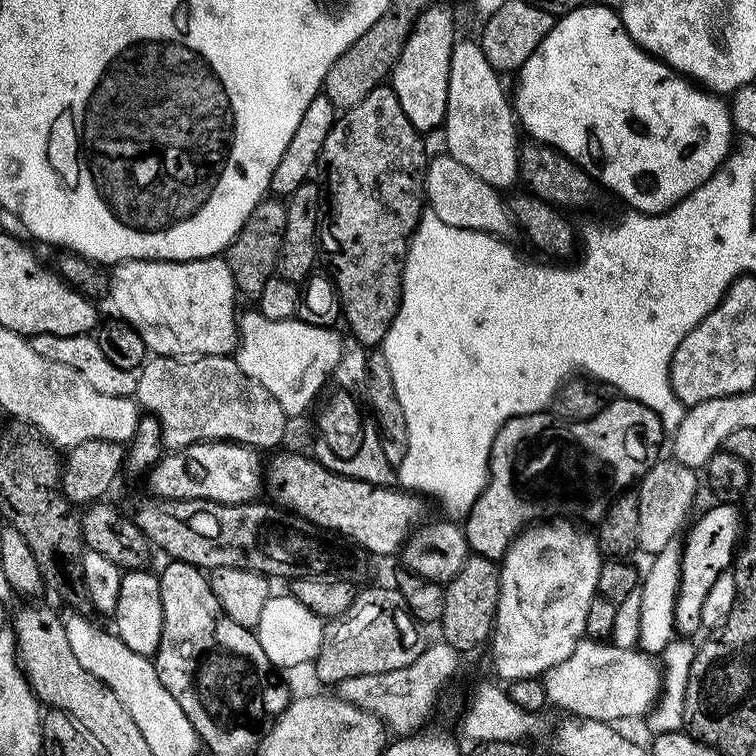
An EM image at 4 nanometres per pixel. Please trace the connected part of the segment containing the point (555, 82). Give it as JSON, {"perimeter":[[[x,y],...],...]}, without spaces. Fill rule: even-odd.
{"perimeter":[[[584,2],[579,8],[559,17],[556,25],[550,30],[550,34],[546,34],[546,38],[542,38],[538,50],[534,50],[534,54],[530,54],[530,58],[526,58],[526,62],[520,67],[518,79],[520,81],[516,84],[514,111],[515,119],[522,125],[523,131],[528,131],[528,136],[533,141],[539,141],[540,144],[548,145],[555,148],[557,152],[563,152],[564,155],[569,156],[593,180],[599,182],[603,187],[605,184],[614,195],[621,196],[628,203],[629,209],[638,212],[659,214],[673,208],[678,201],[686,199],[691,192],[703,186],[720,169],[720,163],[728,157],[728,153],[734,147],[734,139],[732,140],[734,129],[729,105],[725,101],[723,104],[720,101],[723,99],[717,93],[697,86],[687,76],[681,76],[670,65],[664,64],[649,52],[639,48],[634,42],[634,38],[630,38],[626,26],[620,21],[619,11],[615,7],[607,8],[604,4]]]}

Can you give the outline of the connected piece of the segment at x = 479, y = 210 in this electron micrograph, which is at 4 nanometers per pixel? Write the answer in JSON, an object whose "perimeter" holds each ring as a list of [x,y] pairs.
{"perimeter":[[[447,154],[433,155],[424,172],[424,190],[427,207],[446,226],[458,226],[475,232],[489,232],[492,236],[511,237],[514,221],[506,200],[494,185],[488,185],[477,174],[462,166],[461,162]]]}

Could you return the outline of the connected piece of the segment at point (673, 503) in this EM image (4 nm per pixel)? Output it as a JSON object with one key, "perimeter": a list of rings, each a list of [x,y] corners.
{"perimeter":[[[661,458],[638,481],[638,548],[641,553],[662,551],[677,539],[680,527],[682,530],[689,523],[688,511],[696,500],[696,476],[697,469],[677,464],[672,458]]]}

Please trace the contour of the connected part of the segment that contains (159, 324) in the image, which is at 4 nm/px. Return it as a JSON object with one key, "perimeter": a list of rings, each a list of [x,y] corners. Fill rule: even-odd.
{"perimeter":[[[207,256],[201,260],[125,260],[123,264],[117,264],[110,272],[110,301],[116,307],[115,315],[121,320],[128,321],[142,334],[142,342],[149,353],[157,356],[175,356],[177,358],[191,358],[198,356],[229,355],[238,343],[238,311],[236,312],[236,299],[238,293],[234,274],[230,274],[230,266],[227,259],[220,256]]]}

